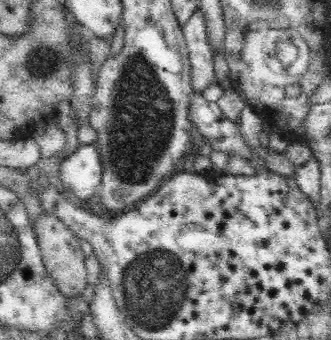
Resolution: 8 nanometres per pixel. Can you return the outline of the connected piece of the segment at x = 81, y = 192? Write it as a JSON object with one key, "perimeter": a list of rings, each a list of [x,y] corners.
{"perimeter":[[[94,143],[79,145],[72,155],[62,160],[59,173],[60,181],[76,195],[79,202],[92,198],[99,193],[103,176],[97,146]]]}

